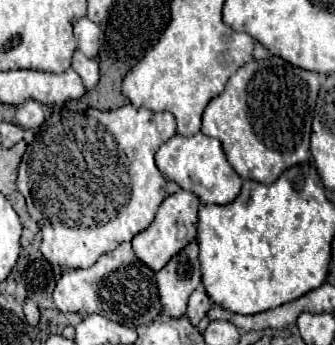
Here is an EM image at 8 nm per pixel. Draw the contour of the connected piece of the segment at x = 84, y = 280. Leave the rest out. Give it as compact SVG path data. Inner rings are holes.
M130 242L120 244L116 250L102 254L96 264L86 270L68 270L56 282L54 304L60 312L78 314L102 314L112 322L126 324L128 328L138 328L150 324L162 312L158 286L154 272L136 258Z

